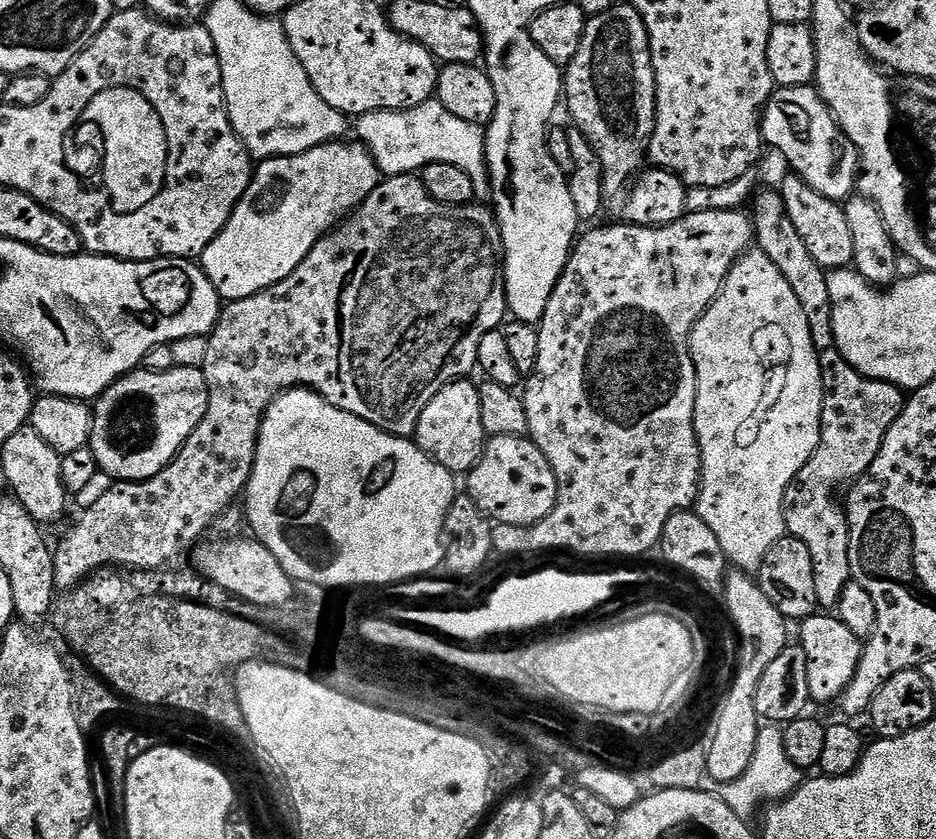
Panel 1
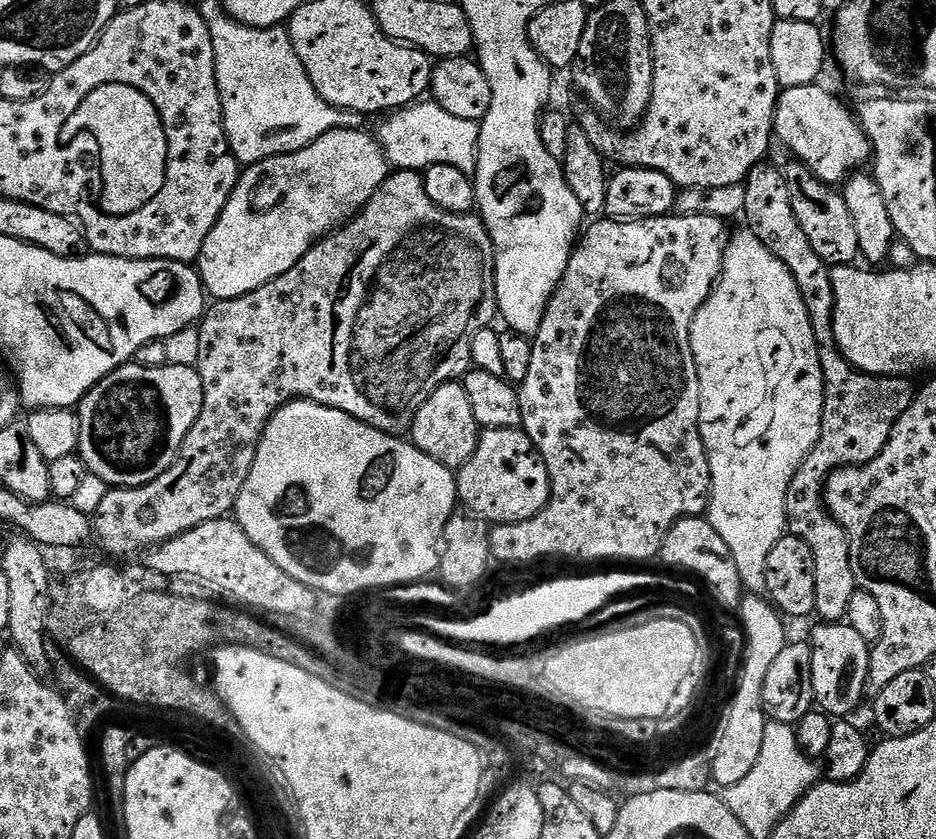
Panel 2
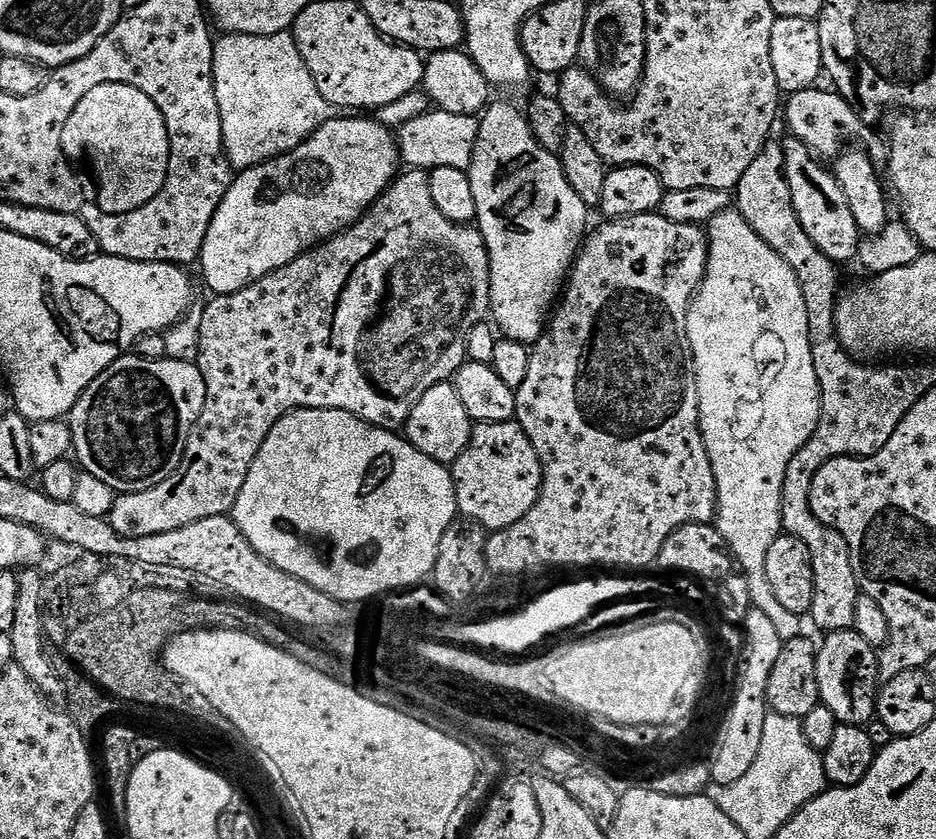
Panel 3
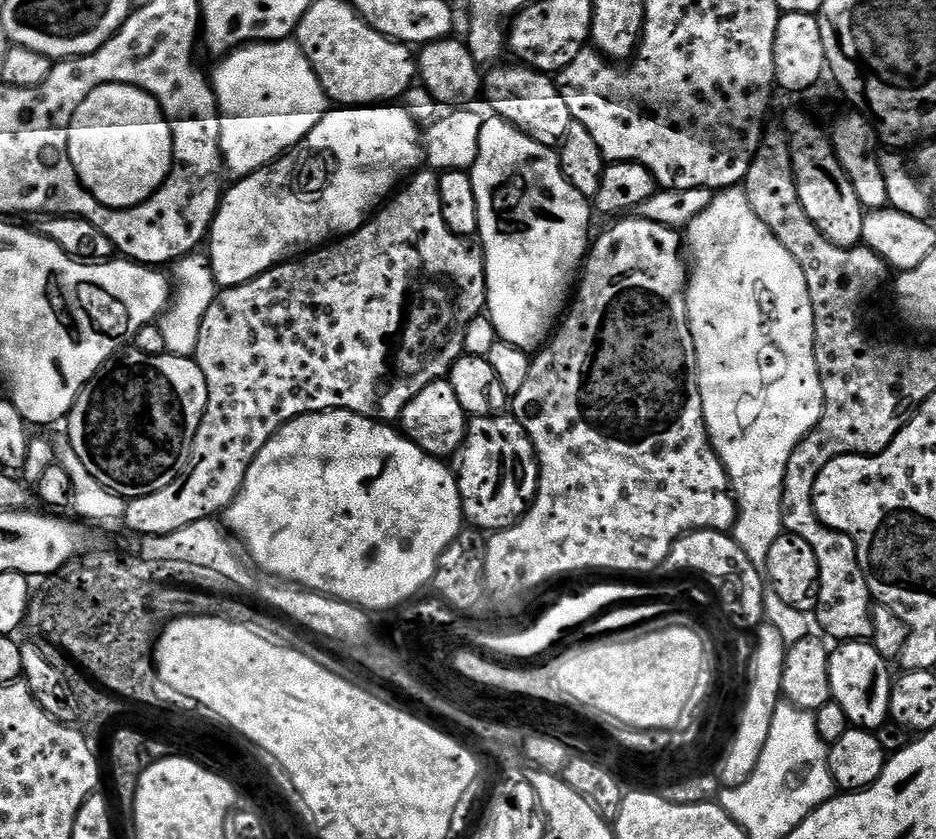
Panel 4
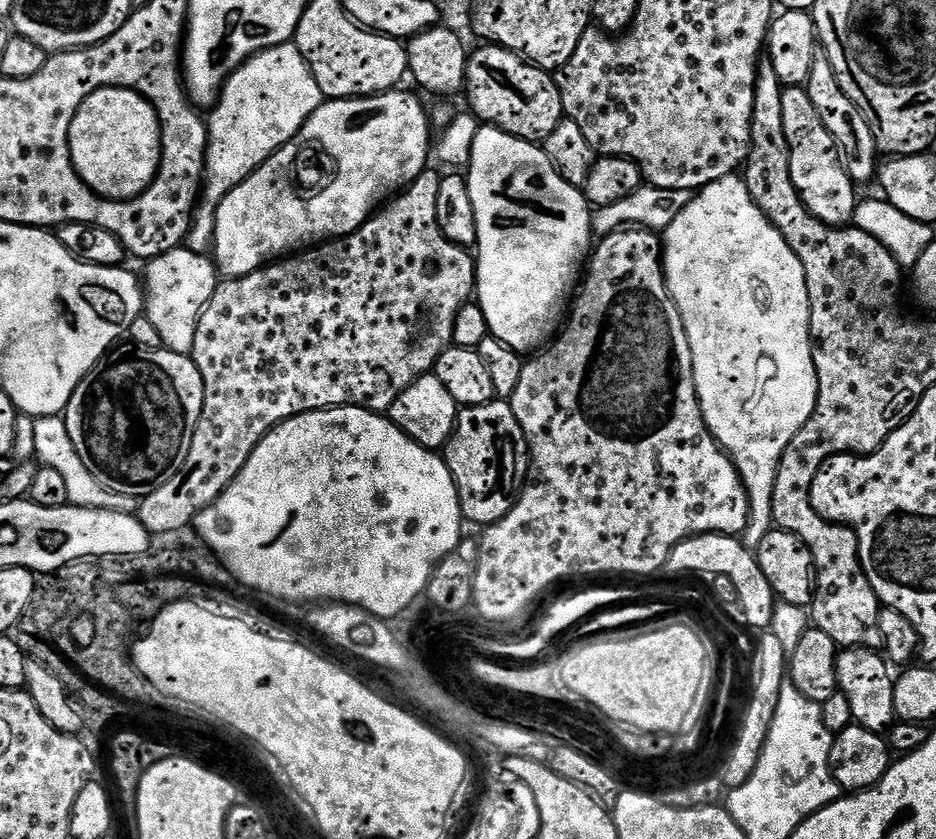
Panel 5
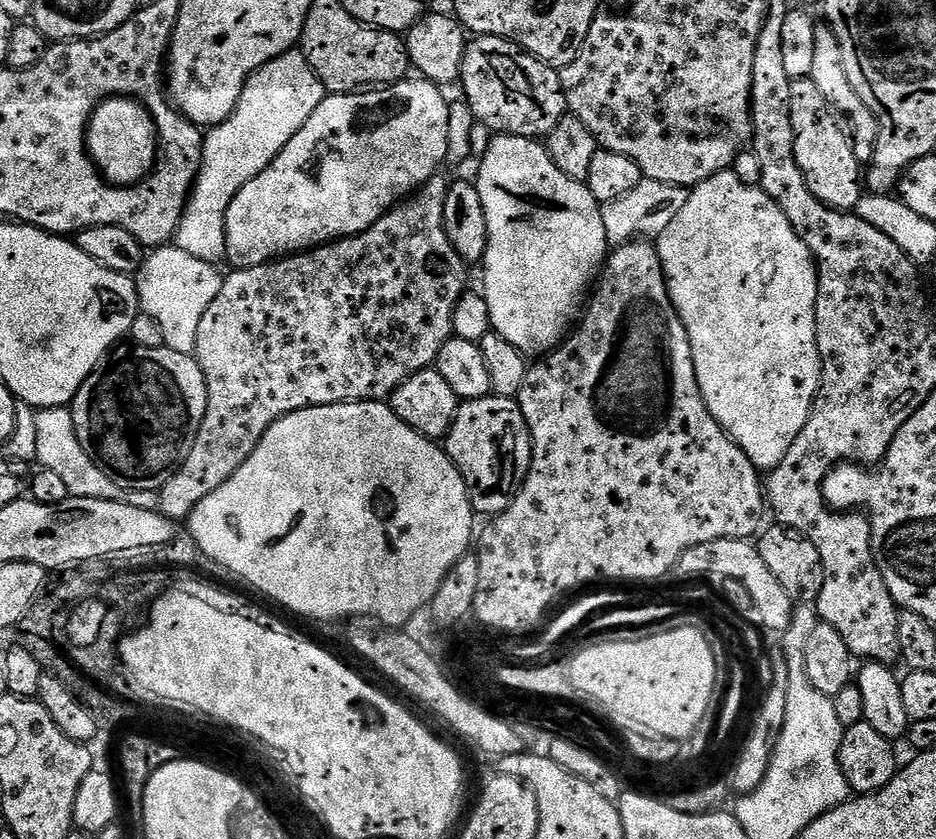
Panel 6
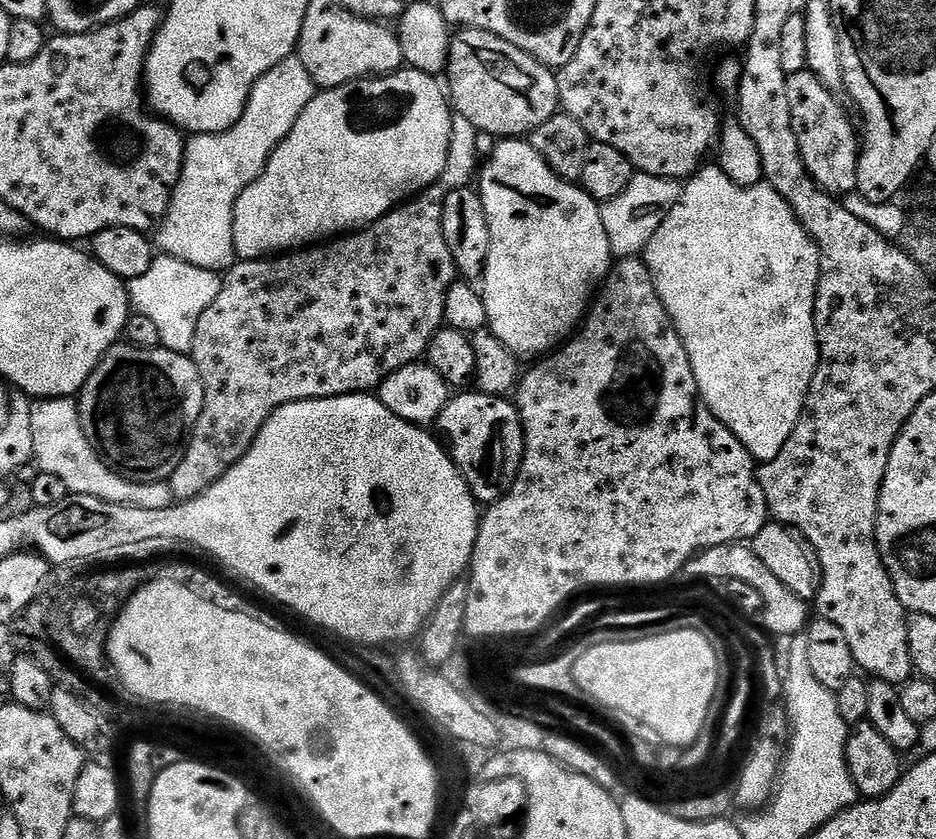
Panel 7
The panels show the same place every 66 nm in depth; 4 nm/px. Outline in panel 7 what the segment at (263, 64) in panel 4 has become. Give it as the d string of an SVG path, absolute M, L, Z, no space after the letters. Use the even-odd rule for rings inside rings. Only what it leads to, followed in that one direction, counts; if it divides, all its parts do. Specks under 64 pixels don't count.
M290 55L258 78L246 110L234 127L225 132L201 132L187 137L182 174L172 192L168 212L158 225L163 255L221 274L237 263L234 206L242 190L260 177L273 150L290 134L317 91L310 70L302 66L299 55Z

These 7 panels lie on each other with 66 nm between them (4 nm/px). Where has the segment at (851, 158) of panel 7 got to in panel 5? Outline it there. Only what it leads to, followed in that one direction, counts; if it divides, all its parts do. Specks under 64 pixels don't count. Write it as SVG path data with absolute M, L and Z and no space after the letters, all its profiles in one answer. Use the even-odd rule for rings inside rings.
M785 87L782 94L782 126L786 126L790 178L798 190L800 201L808 207L810 214L817 216L823 224L832 228L851 225L856 215L858 188L844 169L844 163L840 161L840 152L830 130L822 126L822 118L818 118L818 110L814 110L814 102L810 102L807 87Z

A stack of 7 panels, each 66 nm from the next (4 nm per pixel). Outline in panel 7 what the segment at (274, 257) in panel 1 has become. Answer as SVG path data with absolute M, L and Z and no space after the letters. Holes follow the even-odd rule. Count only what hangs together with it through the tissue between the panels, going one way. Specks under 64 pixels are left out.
M407 66L401 67L398 72L390 72L386 76L353 80L352 83L343 84L337 88L317 91L316 97L308 103L306 110L302 110L298 122L294 122L290 134L286 134L282 143L273 150L272 157L266 162L260 177L254 182L250 182L250 186L246 186L246 190L242 190L242 194L234 206L234 246L237 257L240 260L272 258L277 254L287 253L289 250L300 250L305 246L327 241L329 238L339 238L345 234L351 234L368 227L375 220L380 220L387 212L400 207L417 194L426 191L427 188L433 187L446 170L446 154L450 154L450 126L453 115L449 97L442 87L441 81L437 77L428 76L425 72L419 72Z

